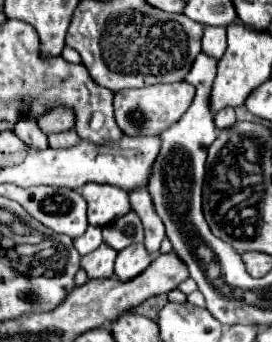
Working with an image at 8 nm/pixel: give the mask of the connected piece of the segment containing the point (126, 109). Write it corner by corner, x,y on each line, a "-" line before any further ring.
186,81
170,85
148,85
142,89
124,89
114,95
116,123
126,135
158,135
176,123
194,99
194,87

